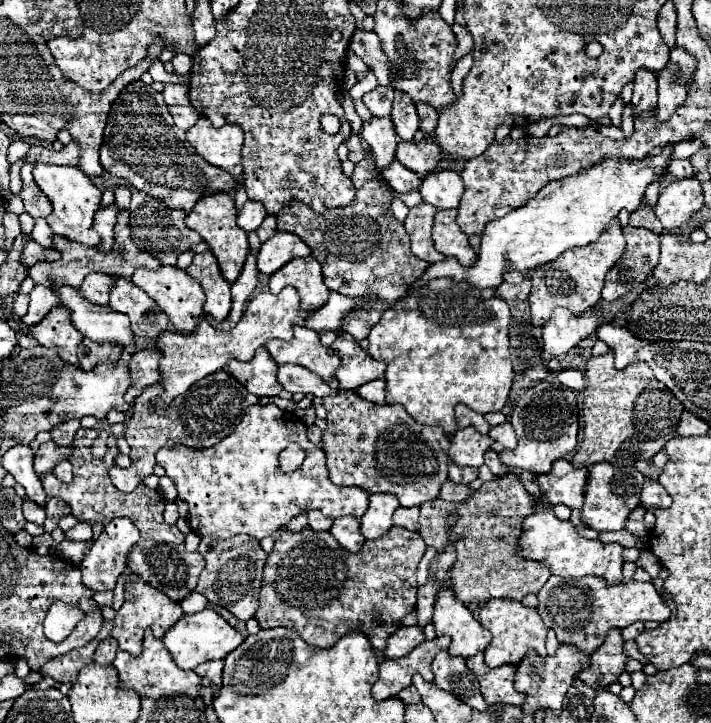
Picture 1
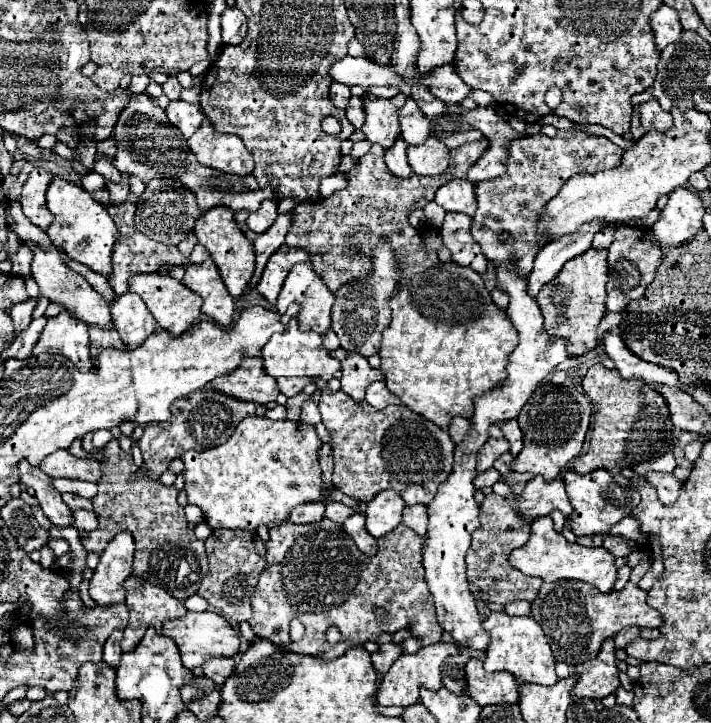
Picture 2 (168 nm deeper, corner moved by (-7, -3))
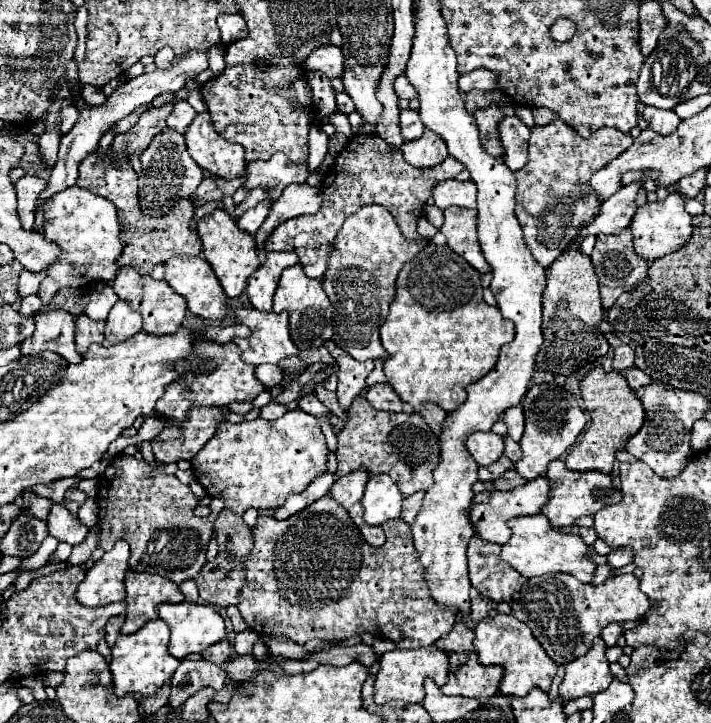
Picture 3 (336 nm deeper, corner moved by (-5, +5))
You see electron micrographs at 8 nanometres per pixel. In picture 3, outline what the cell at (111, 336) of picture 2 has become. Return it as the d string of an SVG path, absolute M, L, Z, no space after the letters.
M79 314L75 318L75 344L77 344L77 352L85 354L87 348L97 342L103 342L103 328L105 322L95 322L91 320L87 314Z

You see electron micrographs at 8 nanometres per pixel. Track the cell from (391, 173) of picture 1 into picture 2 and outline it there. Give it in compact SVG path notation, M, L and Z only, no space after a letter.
M399 136L397 142L395 142L395 146L385 152L385 164L387 164L387 168L389 168L395 176L399 176L399 178L407 178L407 176L413 174L409 162L407 162L407 156L405 156L405 148L407 148L407 144L405 144L403 138Z

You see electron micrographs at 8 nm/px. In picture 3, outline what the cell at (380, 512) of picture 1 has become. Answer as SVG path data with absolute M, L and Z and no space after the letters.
M371 476L365 486L365 496L361 500L365 506L365 522L377 526L387 520L399 518L401 500L403 494L399 492L397 484L389 480L389 476Z

